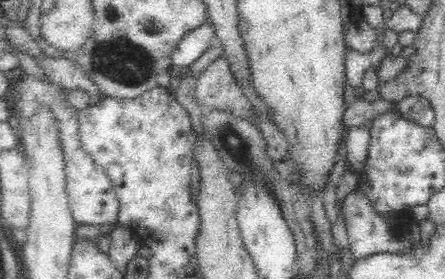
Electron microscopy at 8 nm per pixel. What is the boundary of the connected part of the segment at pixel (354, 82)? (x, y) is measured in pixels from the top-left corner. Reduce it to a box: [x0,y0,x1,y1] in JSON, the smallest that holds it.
[345,46,390,88]

